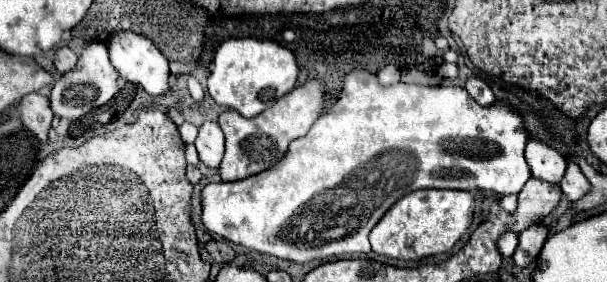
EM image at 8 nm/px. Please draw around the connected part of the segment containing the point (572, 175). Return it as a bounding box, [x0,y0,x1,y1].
[560,164,591,200]

